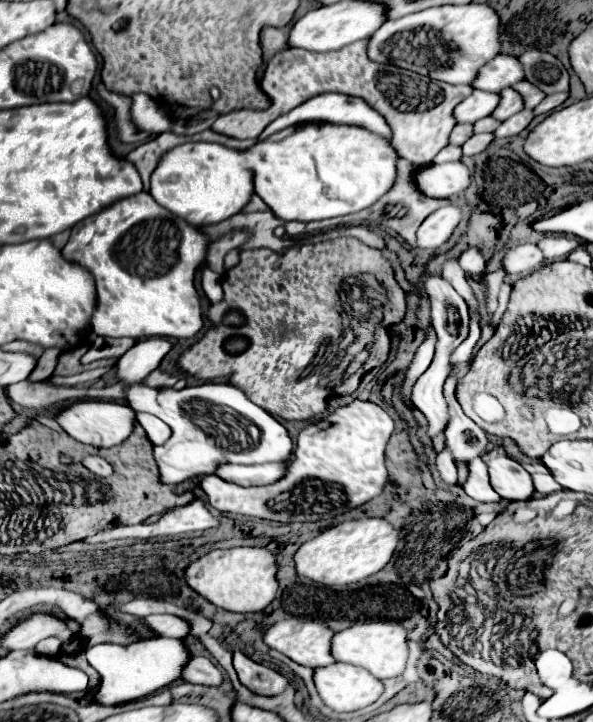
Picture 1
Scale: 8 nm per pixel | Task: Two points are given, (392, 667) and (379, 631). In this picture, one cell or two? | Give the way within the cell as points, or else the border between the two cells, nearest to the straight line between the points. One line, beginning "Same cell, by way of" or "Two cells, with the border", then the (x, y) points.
Same cell, by way of (377, 648)

